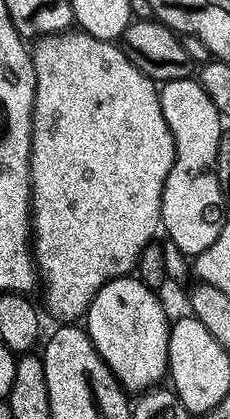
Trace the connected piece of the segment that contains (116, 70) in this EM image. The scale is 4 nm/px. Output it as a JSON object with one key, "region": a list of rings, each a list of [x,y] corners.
{"region":[[[71,28],[61,34],[49,34],[43,38],[37,39],[32,46],[32,57],[34,60],[34,75],[36,76],[36,92],[34,93],[34,119],[32,120],[32,129],[30,130],[30,213],[32,215],[32,253],[34,256],[34,264],[40,275],[42,298],[46,301],[46,310],[57,321],[62,324],[70,324],[75,320],[81,319],[86,311],[90,309],[90,302],[96,296],[96,292],[100,292],[100,288],[104,288],[104,284],[108,284],[113,278],[127,277],[137,267],[139,260],[142,259],[142,253],[146,246],[151,245],[155,241],[154,233],[159,233],[160,223],[162,220],[162,193],[164,192],[164,184],[168,180],[168,172],[172,172],[172,164],[176,156],[176,148],[174,147],[174,137],[168,128],[168,120],[164,120],[164,112],[160,108],[160,90],[159,87],[148,76],[144,76],[144,72],[140,72],[140,68],[136,68],[136,64],[132,64],[132,60],[128,60],[128,56],[124,56],[121,45],[114,42],[105,42],[96,36],[87,34],[78,28]]]}

